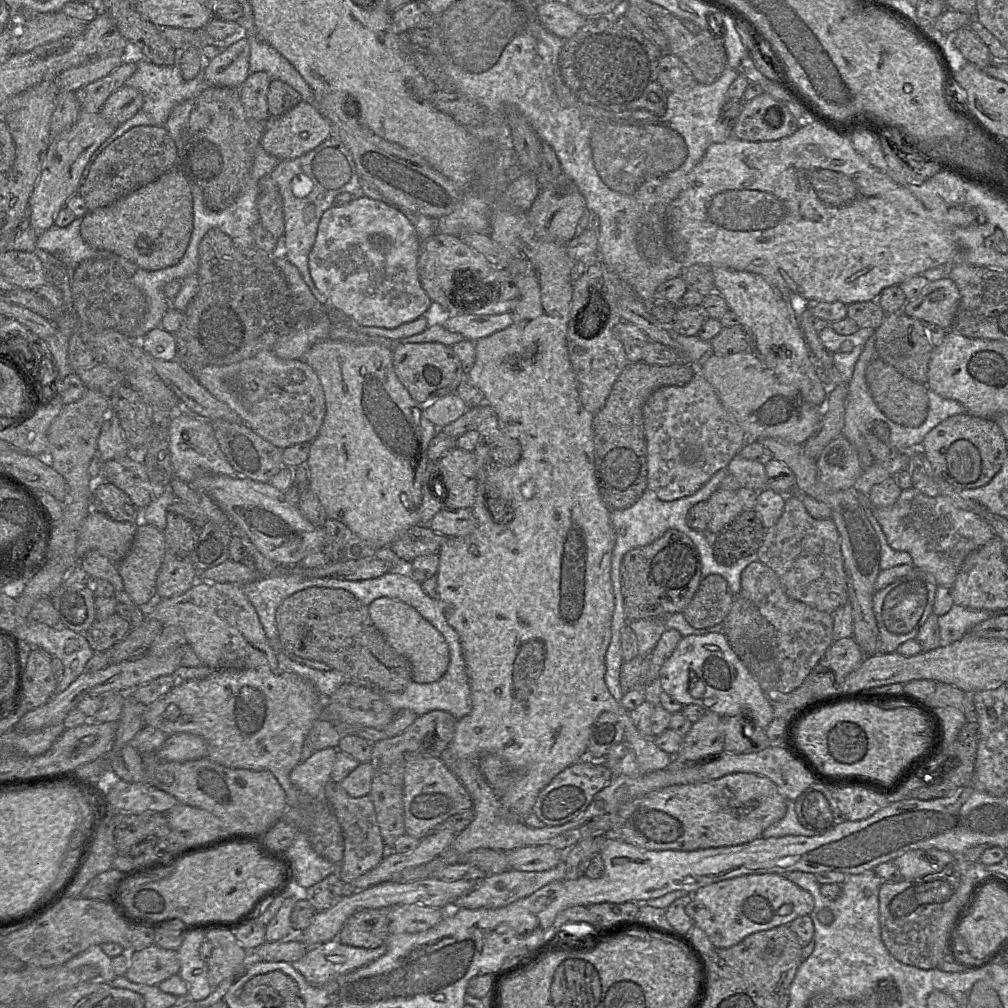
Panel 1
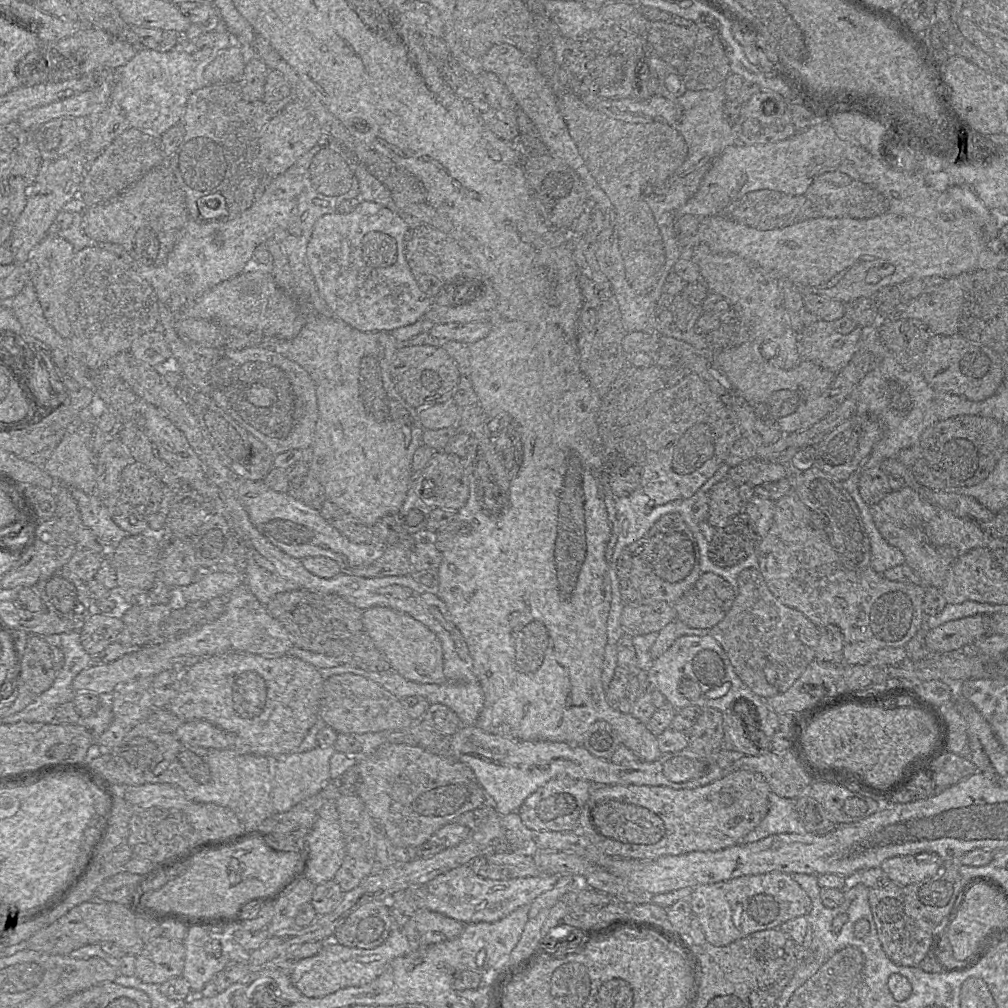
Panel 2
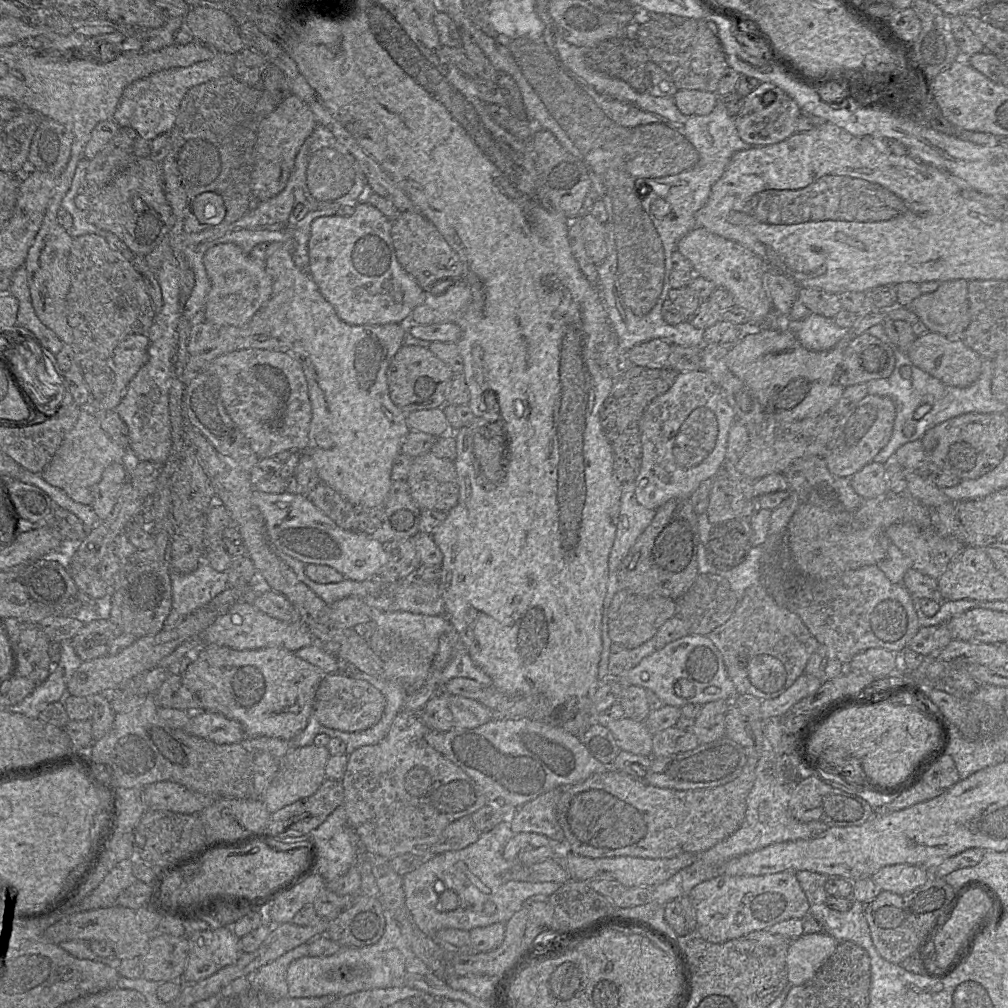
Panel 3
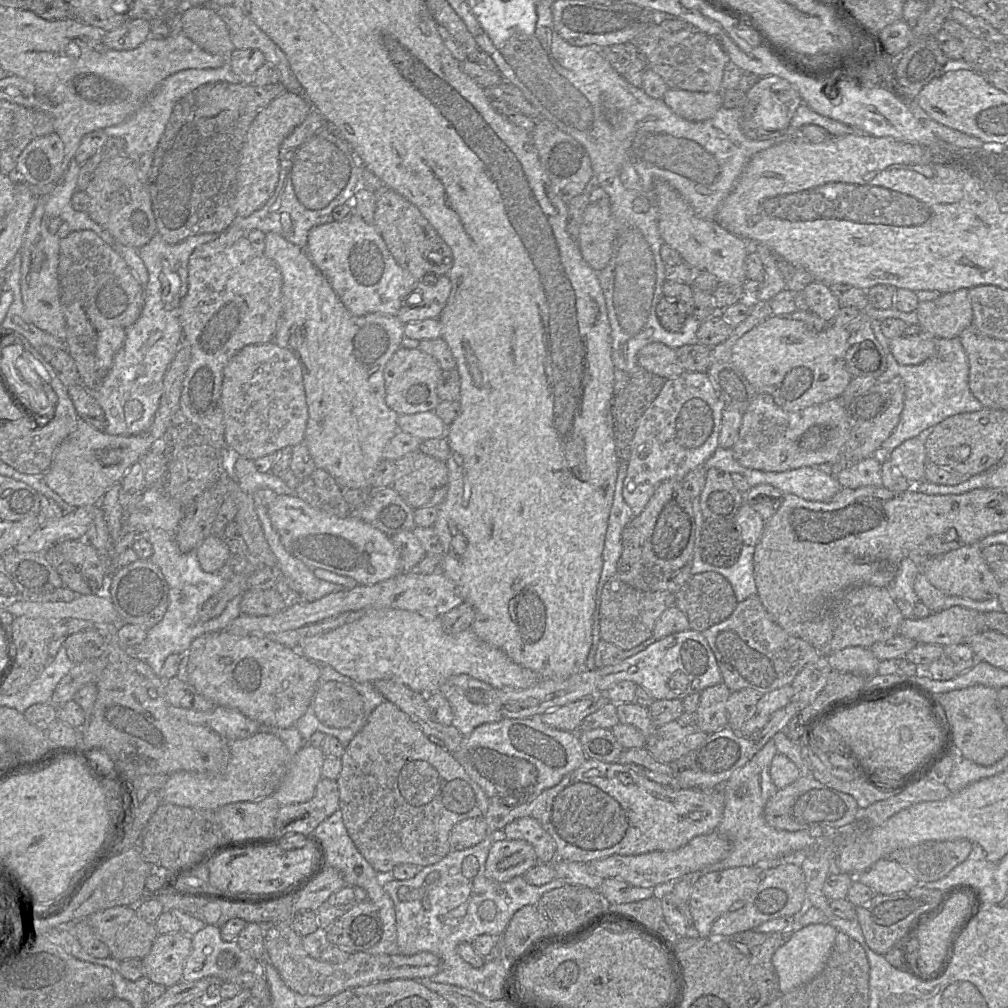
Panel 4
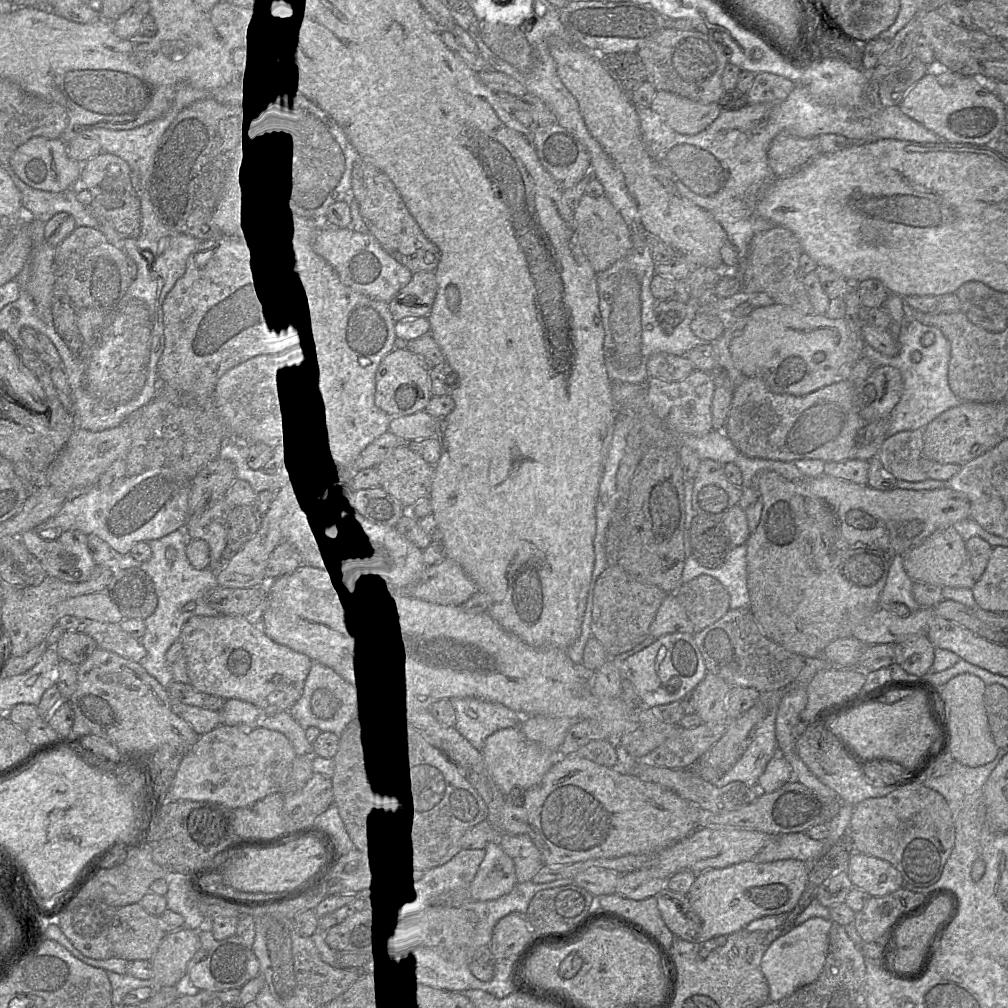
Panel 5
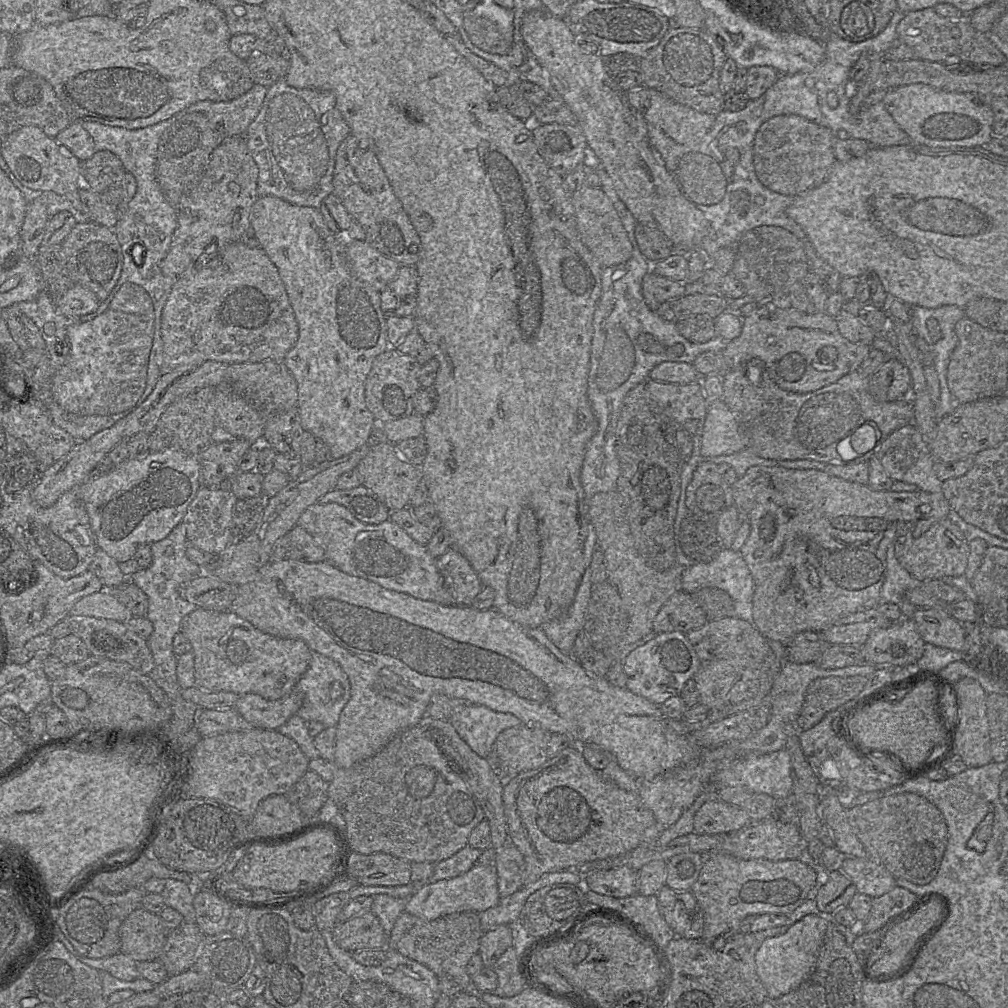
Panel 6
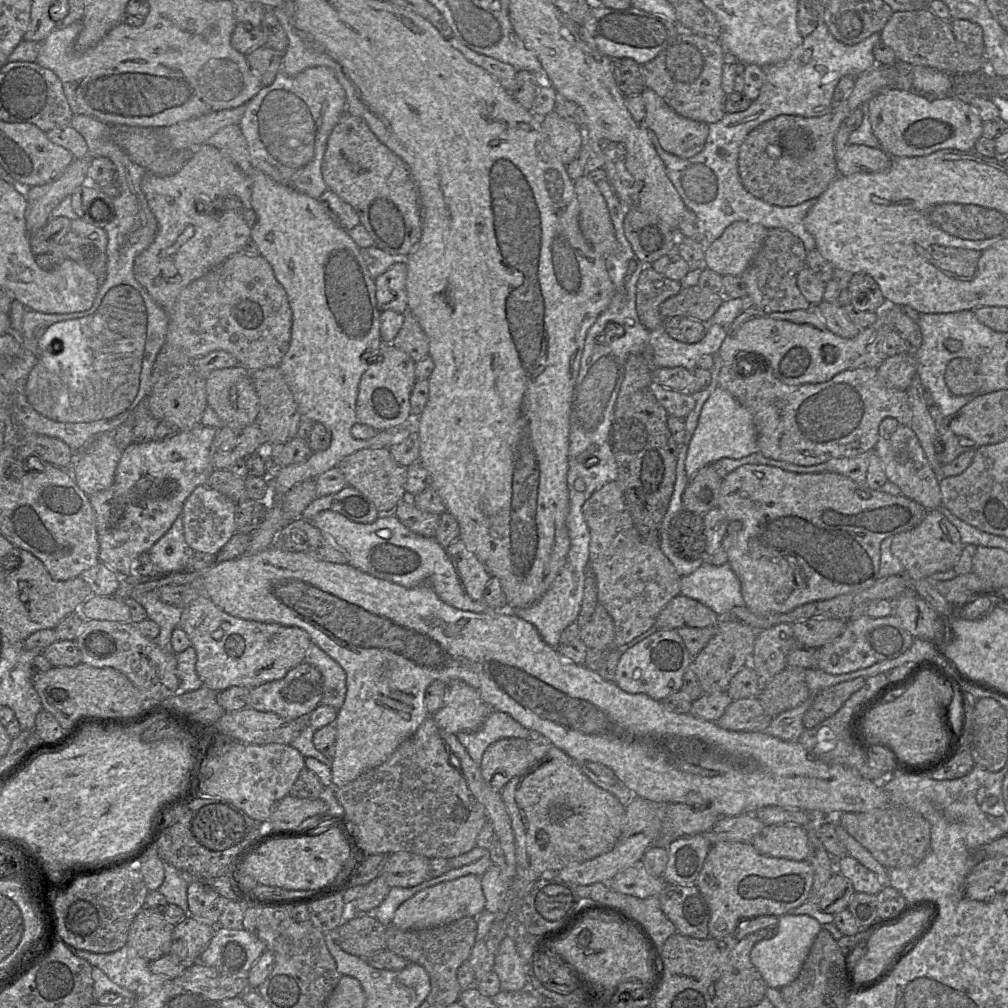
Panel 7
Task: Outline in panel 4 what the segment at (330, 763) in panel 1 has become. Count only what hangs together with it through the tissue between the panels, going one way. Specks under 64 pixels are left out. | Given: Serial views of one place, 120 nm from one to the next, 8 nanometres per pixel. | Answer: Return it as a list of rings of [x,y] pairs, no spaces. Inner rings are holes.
[[[306,744],[293,757],[287,774],[271,795],[281,806],[310,801],[322,776],[325,755],[321,748]]]

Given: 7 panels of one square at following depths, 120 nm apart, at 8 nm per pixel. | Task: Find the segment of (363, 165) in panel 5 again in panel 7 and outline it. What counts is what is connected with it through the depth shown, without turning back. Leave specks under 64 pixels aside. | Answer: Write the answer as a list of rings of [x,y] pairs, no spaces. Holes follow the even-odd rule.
[[[345,112],[328,137],[321,172],[327,190],[349,204],[373,240],[374,247],[392,256],[406,258],[422,235],[419,194],[406,163],[383,145],[360,117]]]

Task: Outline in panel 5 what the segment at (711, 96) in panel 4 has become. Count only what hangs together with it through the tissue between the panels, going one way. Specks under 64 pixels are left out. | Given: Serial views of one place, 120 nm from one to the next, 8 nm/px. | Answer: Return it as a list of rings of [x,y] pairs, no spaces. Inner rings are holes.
[[[664,90],[656,91],[650,108],[682,135],[700,133],[722,111],[718,102],[702,104]]]

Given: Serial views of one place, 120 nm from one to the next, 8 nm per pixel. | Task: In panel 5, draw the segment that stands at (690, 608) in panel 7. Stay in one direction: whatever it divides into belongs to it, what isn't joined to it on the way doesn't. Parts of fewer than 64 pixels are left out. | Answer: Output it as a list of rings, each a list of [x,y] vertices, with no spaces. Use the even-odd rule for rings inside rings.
[[[668,594],[654,617],[649,634],[659,638],[675,632],[694,634],[695,628],[678,599]]]

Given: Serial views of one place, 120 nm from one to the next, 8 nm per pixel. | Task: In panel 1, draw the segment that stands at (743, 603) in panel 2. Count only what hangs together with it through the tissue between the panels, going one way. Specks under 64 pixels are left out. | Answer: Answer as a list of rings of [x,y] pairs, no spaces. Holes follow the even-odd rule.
[[[758,560],[742,571],[739,594],[753,602],[775,630],[780,679],[772,695],[794,691],[801,686],[833,643],[833,613],[817,610],[789,597],[777,574]]]

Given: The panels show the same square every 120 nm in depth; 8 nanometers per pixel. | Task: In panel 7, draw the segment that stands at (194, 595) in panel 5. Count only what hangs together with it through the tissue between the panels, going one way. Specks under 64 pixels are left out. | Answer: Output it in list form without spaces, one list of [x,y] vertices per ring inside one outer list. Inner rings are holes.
[[[182,515],[176,518],[171,528],[149,550],[158,574],[185,570],[194,554],[195,551],[184,537]],[[157,591],[142,592],[131,597],[144,607],[147,618],[158,624],[160,632],[155,639],[157,645],[165,651],[172,651],[172,632],[179,626],[183,608],[164,603]]]

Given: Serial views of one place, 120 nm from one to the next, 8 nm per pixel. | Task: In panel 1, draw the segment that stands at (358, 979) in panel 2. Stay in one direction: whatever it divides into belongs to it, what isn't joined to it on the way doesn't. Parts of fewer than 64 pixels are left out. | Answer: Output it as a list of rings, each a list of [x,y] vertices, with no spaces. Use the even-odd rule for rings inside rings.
[[[332,939],[308,949],[298,961],[291,962],[312,985],[322,985],[339,975],[366,966],[385,954],[386,943],[377,948],[358,948]]]

